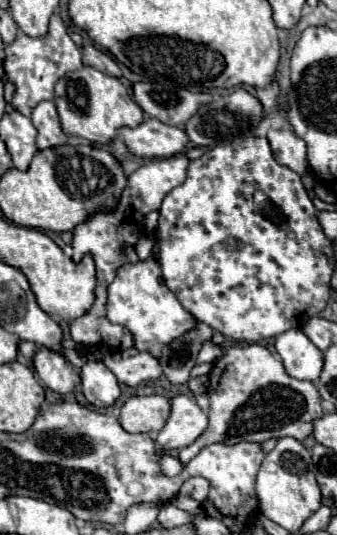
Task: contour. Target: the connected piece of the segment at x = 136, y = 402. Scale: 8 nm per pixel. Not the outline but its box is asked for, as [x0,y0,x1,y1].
[121,395,169,433]

